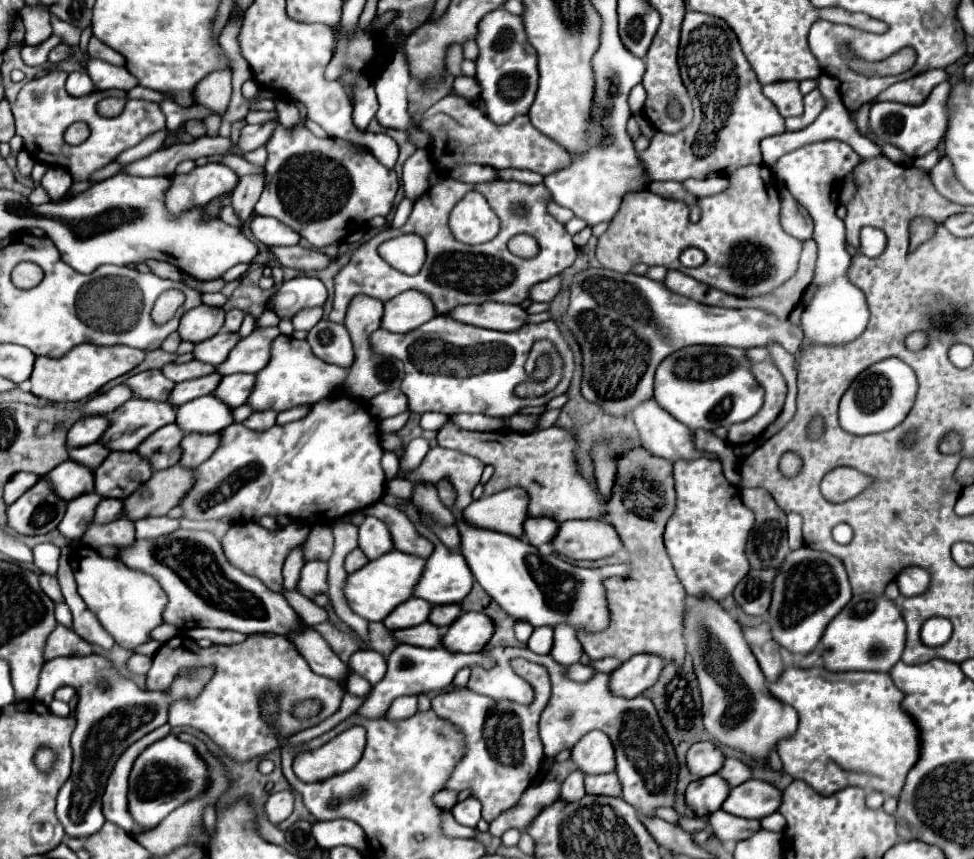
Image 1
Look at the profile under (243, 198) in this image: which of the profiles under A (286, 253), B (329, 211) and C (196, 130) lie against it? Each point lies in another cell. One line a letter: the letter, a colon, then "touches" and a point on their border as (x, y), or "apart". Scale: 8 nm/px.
A: apart
B: touches (260, 194)
C: apart

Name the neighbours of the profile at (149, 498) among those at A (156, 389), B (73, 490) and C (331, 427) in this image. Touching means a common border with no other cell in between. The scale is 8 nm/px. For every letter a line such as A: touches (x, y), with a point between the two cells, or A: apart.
A: apart
B: apart
C: touches (190, 489)

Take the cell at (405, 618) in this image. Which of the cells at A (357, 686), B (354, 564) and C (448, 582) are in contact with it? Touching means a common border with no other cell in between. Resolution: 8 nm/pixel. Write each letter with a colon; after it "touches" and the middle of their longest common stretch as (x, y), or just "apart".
A: apart
B: apart
C: touches (423, 599)

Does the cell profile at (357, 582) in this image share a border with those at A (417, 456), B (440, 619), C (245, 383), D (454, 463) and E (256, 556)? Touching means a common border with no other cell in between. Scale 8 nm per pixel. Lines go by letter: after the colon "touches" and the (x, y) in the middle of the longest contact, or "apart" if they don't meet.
A: apart
B: apart
C: apart
D: apart
E: apart

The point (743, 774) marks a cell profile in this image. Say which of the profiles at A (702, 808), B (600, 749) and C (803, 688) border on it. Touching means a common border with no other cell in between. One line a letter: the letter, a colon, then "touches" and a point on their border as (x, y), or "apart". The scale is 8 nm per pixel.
A: touches (725, 779)
B: apart
C: apart

